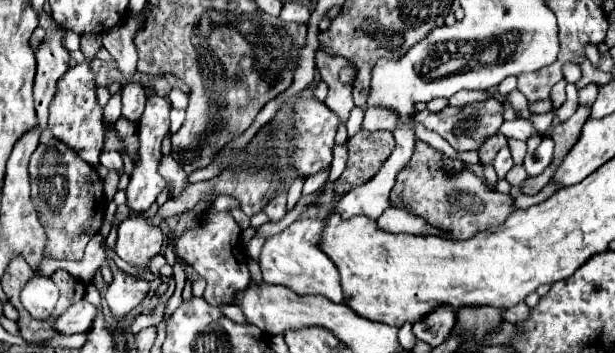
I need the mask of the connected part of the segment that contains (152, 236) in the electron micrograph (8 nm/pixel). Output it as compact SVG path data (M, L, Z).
M135 214L121 222L115 252L121 260L147 268L149 258L161 252L163 242L161 228L153 226L145 214Z

